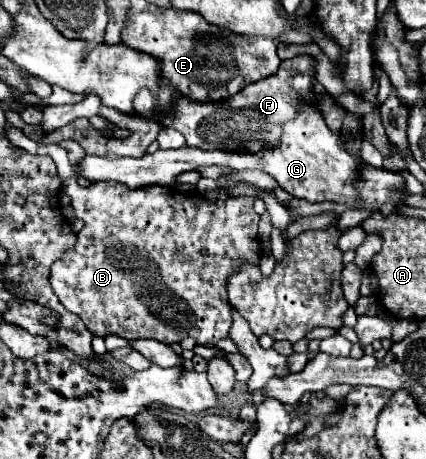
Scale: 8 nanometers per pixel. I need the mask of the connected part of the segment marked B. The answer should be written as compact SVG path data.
M65 177L63 179L63 189L65 193L71 197L71 207L75 211L75 215L79 219L85 221L85 227L77 233L77 243L73 249L69 249L53 267L51 267L51 287L55 291L55 295L59 297L59 301L63 303L63 307L75 315L79 315L87 329L93 335L105 337L109 333L115 333L127 341L133 339L141 339L141 337L151 337L157 339L161 343L171 345L171 335L193 335L195 341L199 341L201 345L213 347L215 341L229 337L229 301L227 301L227 279L229 273L235 271L239 265L243 265L245 261L251 263L259 263L259 253L261 253L261 243L257 237L257 223L259 223L259 215L253 209L253 197L237 197L237 195L229 195L225 191L189 191L195 195L181 195L183 191L175 189L175 187L163 187L163 185L149 185L149 187L141 187L141 189L129 189L123 183L117 181L97 181L91 183L89 187L79 187L75 177Z

